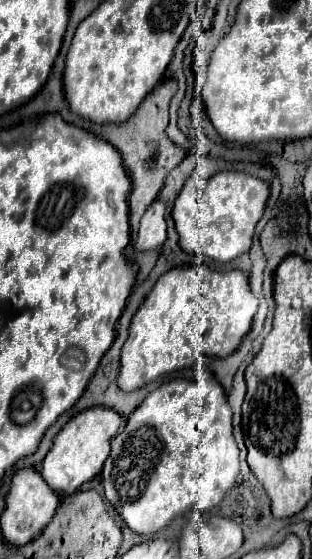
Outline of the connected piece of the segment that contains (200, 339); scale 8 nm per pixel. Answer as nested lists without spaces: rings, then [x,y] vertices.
[[[195,265],[167,271],[131,321],[129,339],[121,351],[117,387],[135,391],[159,375],[193,366],[199,355],[231,355],[249,333],[257,305],[259,301],[249,289],[247,273],[239,269],[219,273],[207,265]]]

